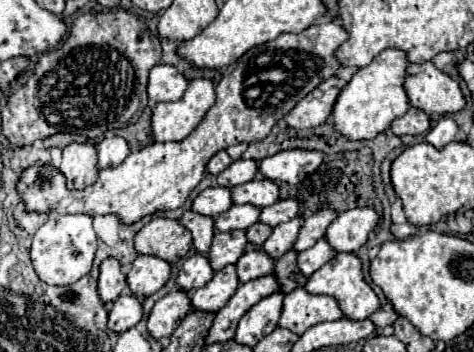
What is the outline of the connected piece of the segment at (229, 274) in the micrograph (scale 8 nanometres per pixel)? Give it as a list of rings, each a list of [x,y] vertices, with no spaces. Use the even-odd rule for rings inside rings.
[[[226,265],[224,269],[216,271],[214,277],[200,289],[196,289],[190,295],[192,309],[200,311],[220,311],[228,299],[236,293],[238,289],[238,273],[236,265]]]

